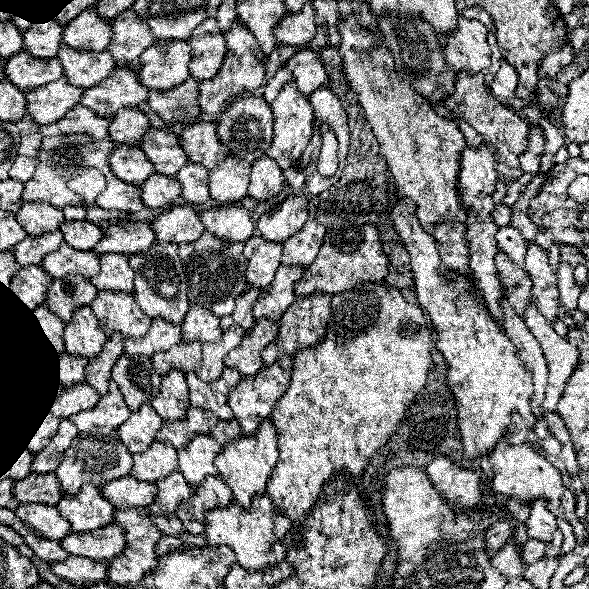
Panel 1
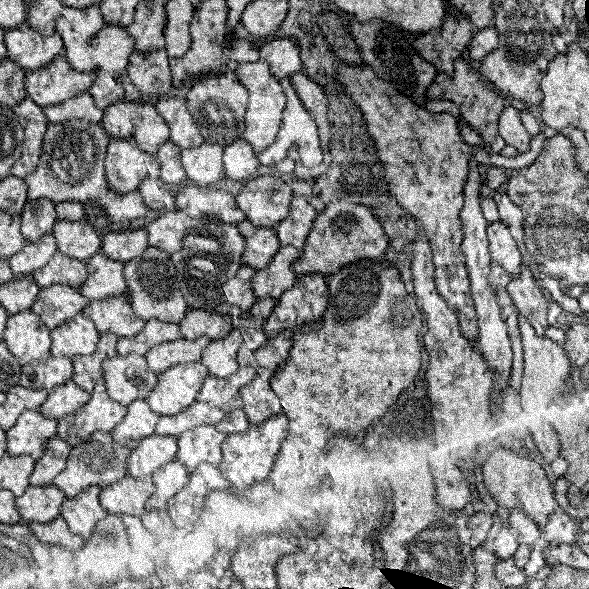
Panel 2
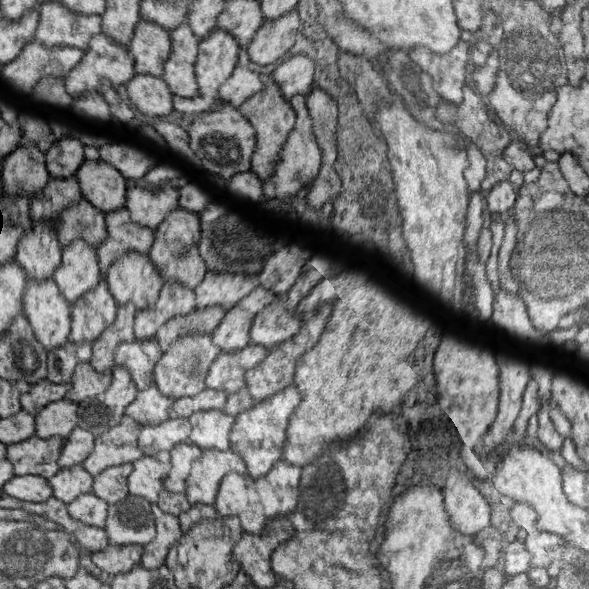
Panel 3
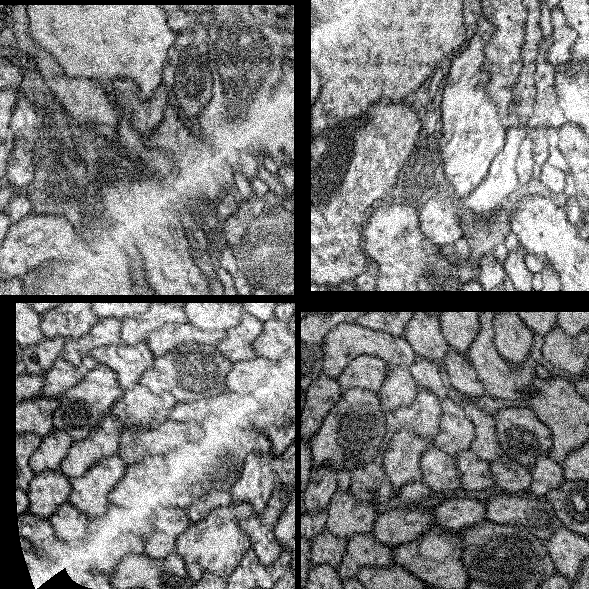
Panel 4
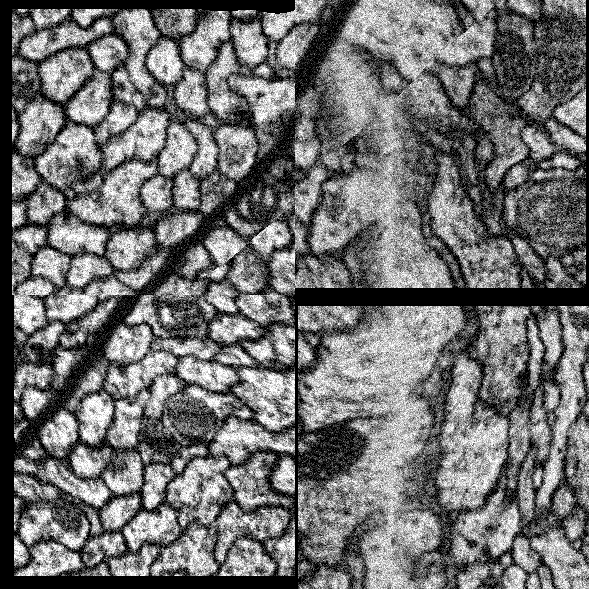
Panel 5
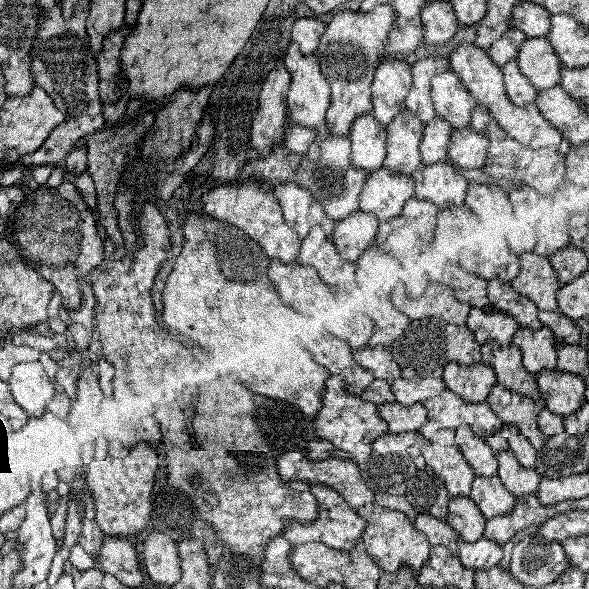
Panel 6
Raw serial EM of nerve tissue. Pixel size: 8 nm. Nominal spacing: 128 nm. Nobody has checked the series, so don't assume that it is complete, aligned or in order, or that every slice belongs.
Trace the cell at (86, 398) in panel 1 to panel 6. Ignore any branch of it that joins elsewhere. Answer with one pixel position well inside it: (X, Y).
(538, 346)

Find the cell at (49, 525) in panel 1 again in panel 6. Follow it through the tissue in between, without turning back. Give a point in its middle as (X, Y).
(492, 498)

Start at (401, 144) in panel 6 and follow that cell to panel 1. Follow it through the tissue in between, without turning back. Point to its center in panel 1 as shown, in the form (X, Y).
(230, 182)

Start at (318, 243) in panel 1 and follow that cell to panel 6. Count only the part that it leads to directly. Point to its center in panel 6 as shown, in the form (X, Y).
(300, 212)

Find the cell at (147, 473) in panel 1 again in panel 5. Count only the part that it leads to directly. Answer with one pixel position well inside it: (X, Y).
(121, 381)

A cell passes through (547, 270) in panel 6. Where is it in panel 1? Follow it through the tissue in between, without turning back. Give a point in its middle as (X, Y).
(84, 336)

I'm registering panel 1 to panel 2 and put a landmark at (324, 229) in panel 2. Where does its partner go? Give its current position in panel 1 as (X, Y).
(328, 241)

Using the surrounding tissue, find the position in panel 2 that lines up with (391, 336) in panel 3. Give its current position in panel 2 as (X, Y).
(370, 374)

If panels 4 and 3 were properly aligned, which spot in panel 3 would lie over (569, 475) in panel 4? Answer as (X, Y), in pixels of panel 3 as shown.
(264, 182)

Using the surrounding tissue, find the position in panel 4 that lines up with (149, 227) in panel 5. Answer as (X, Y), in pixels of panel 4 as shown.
(426, 499)

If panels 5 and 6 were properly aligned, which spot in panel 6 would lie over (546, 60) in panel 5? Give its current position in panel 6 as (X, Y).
(90, 67)

